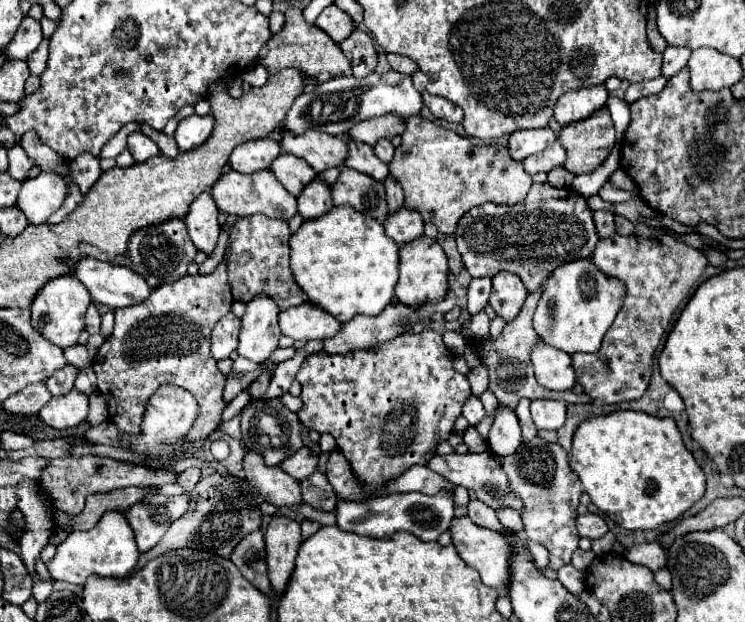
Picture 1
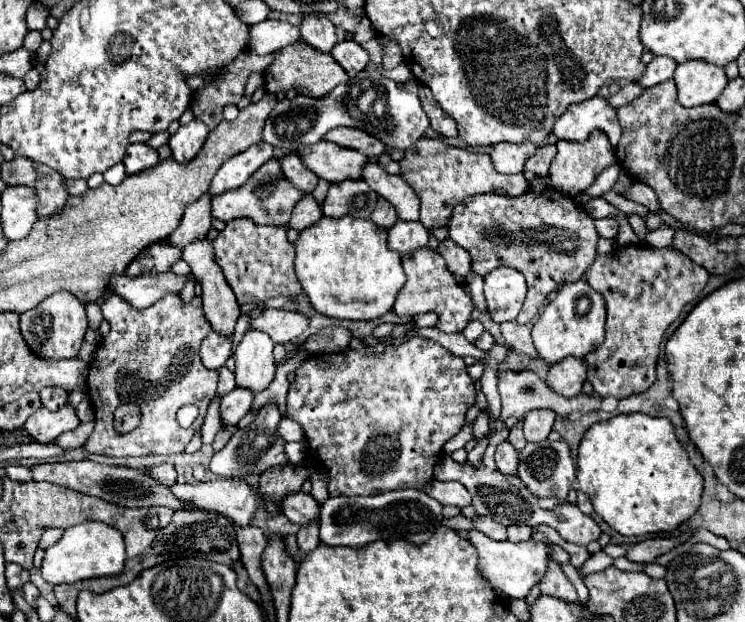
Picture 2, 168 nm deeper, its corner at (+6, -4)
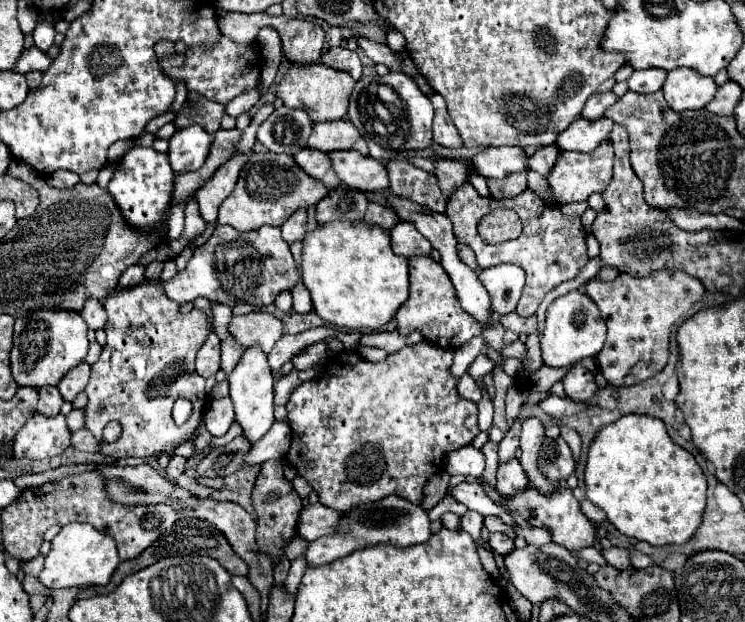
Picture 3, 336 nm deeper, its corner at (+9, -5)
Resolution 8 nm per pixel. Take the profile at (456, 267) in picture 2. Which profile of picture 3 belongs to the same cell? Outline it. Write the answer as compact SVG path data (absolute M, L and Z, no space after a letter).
M458 244L458 256L460 256L460 260L462 260L464 264L468 264L472 270L478 268L478 264L476 264L476 256L474 256L474 250L472 250L470 246L466 246L466 244Z

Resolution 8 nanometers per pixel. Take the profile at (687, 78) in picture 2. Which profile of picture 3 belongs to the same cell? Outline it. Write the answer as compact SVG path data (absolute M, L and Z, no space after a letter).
M688 68L670 70L662 86L664 98L674 112L704 108L714 98L716 90L718 86L712 78L698 76Z

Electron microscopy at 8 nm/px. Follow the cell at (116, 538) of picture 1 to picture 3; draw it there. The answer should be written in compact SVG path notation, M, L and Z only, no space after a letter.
M72 522L60 530L60 534L52 540L52 550L46 556L44 568L40 572L40 582L46 588L80 588L80 586L106 586L120 564L118 550L110 536L104 536L90 524Z

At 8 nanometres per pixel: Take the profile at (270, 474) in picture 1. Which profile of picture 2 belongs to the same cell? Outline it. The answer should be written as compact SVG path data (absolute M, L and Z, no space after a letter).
M297 491L297 493L291 493L291 495L283 497L279 507L281 507L281 513L297 525L309 525L311 521L317 519L319 509L321 509L319 503L303 491Z

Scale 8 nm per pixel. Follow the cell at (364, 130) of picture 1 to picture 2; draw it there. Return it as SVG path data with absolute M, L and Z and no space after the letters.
M339 127L339 129L329 131L329 135L325 135L325 139L331 141L331 143L337 143L341 147L355 149L355 151L367 155L369 159L379 157L381 153L385 153L385 145L377 137L373 137L373 135L369 135L369 133L361 131L361 129Z

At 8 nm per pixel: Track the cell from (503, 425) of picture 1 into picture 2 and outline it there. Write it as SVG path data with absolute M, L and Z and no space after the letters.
M503 441L497 451L495 451L495 463L497 469L503 471L505 475L515 475L517 473L517 463L519 463L519 453L513 449L509 441Z

